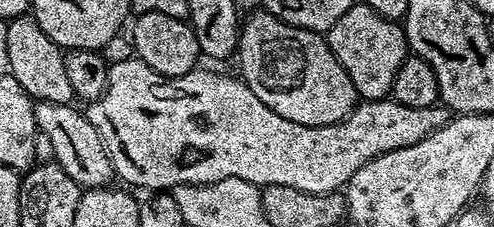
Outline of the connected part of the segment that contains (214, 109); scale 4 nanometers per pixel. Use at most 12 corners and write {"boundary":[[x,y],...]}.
{"boundary":[[110,65],[87,113],[126,187],[331,194],[444,104],[322,126],[240,77]]}

